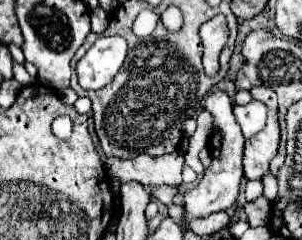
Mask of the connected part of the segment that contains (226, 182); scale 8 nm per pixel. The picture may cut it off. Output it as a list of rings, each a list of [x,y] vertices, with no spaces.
[[[216,91],[209,95],[204,102],[204,108],[214,118],[214,132],[210,136],[210,154],[212,154],[212,166],[206,168],[200,184],[184,194],[184,206],[186,206],[186,218],[202,218],[212,212],[228,210],[238,196],[240,182],[244,178],[242,172],[242,150],[244,150],[244,136],[238,128],[234,114],[232,114],[232,102],[228,94],[223,91]]]

